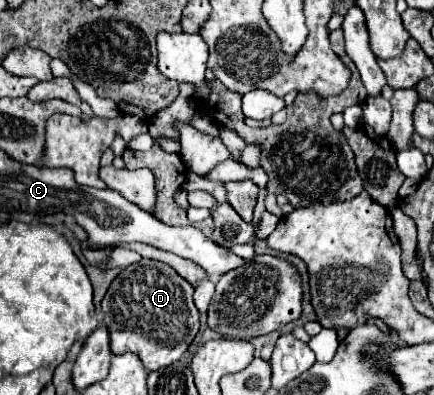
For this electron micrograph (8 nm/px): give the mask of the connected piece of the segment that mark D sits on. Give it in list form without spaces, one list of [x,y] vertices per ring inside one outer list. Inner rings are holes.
[[[142,259],[118,273],[102,299],[104,325],[110,335],[110,351],[114,355],[134,353],[146,367],[156,371],[178,361],[198,333],[198,309],[192,301],[194,287],[178,277],[170,265]]]

